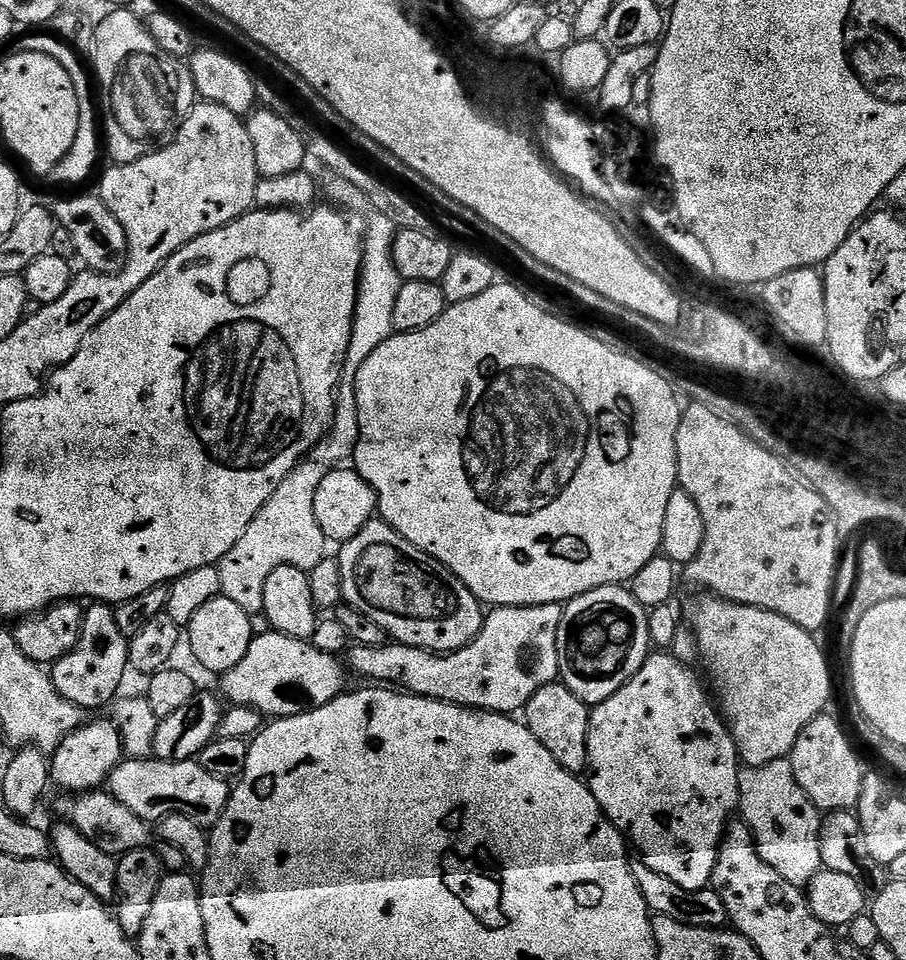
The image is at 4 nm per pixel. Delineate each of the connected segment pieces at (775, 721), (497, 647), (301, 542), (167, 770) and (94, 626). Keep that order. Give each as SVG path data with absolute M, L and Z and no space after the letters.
M725 603L724 607L724 628L716 628L716 624L708 616L700 616L696 620L696 644L700 647L700 652L709 660L708 668L712 671L712 676L716 679L716 688L720 691L718 704L722 709L722 715L732 730L732 737L736 740L736 747L745 763L751 765L768 764L771 760L779 760L787 757L791 753L793 746L798 742L802 730L815 716L821 715L828 704L828 699L832 696L832 676L828 673L828 660L824 657L824 652L820 649L817 637L808 632L802 626L779 616L777 612L768 612L764 608L755 608L745 604Z
M564 604L493 607L479 634L457 652L432 652L428 648L395 642L375 646L357 643L347 653L346 664L351 671L353 668L358 675L365 676L368 679L365 681L399 685L413 696L428 696L465 708L516 714L542 686L557 683L560 674L558 638L563 617Z
M311 462L297 464L293 472L286 474L286 478L282 478L282 486L278 486L274 494L270 494L266 506L262 506L262 510L254 514L254 522L246 526L246 534L238 538L234 550L230 550L230 554L226 554L220 560L218 565L222 578L220 591L223 596L230 598L230 602L238 602L242 610L250 614L263 613L262 594L266 591L266 578L270 578L270 573L278 570L278 566L294 566L310 573L326 557L326 551L324 551L326 537L322 526L318 526L318 518L314 518L314 494L318 494L318 486L322 486L325 471L323 464Z
M124 758L120 765L112 769L110 777L110 792L124 803L129 809L139 814L146 813L147 808L152 808L155 804L177 804L177 809L191 810L193 813L205 812L209 818L219 816L220 811L226 806L230 795L230 784L227 784L225 777L219 772L213 772L199 759L186 760L162 760L157 758Z
M93 603L84 613L82 634L74 650L63 656L57 664L51 665L50 675L60 694L82 710L100 708L108 703L111 705L121 695L124 675L130 672L129 639L116 621L116 608L111 604Z

